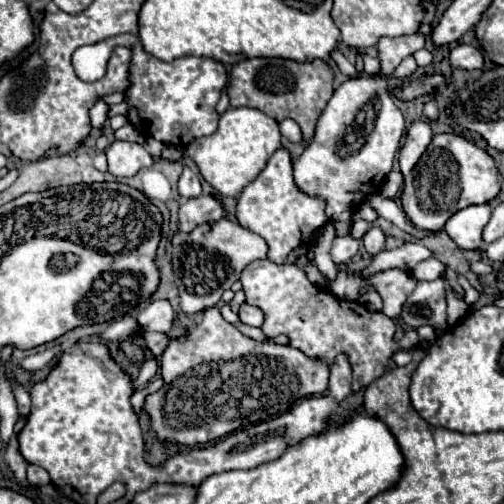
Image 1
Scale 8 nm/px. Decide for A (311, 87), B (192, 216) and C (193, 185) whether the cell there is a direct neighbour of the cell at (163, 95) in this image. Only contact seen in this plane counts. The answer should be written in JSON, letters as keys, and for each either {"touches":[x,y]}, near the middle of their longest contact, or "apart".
{"A":{"touches":[227,80]},"B":"apart","C":"apart"}

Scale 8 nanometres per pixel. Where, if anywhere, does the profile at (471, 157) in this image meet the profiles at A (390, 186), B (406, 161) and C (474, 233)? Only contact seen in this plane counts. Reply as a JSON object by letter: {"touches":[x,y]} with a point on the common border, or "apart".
{"A":{"touches":[403,183]},"B":{"touches":[420,156]},"C":{"touches":[463,208]}}

